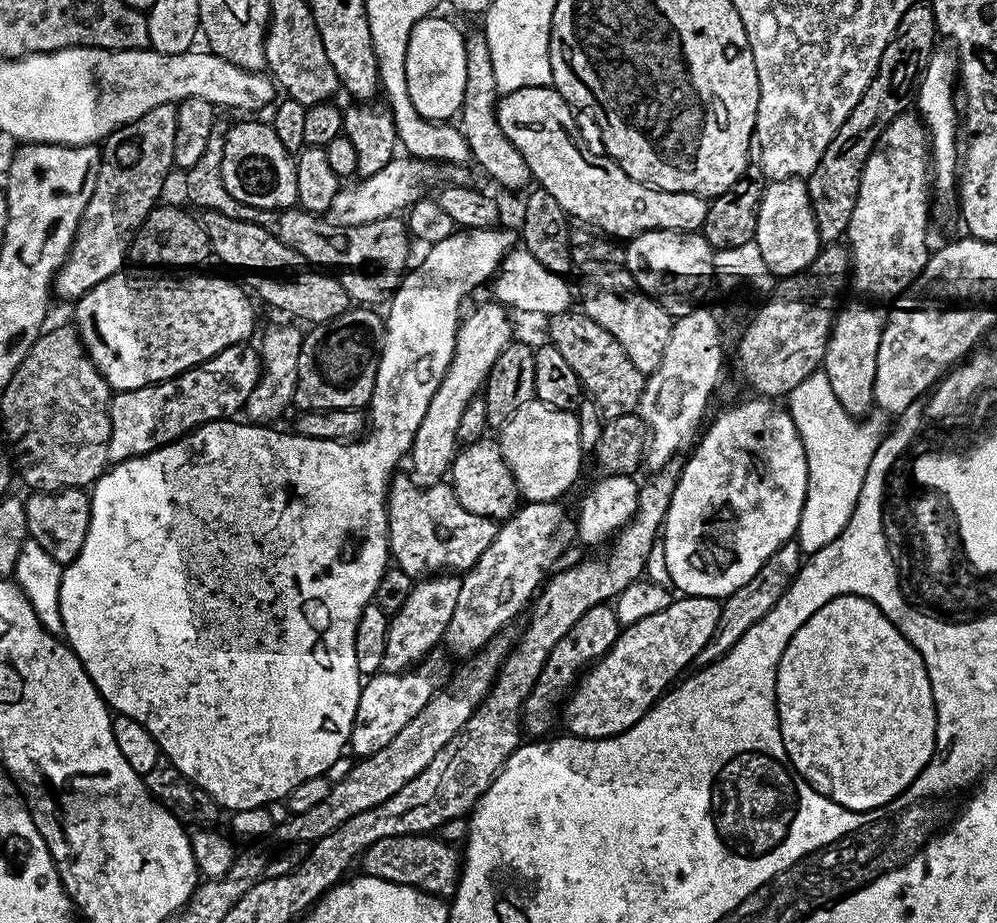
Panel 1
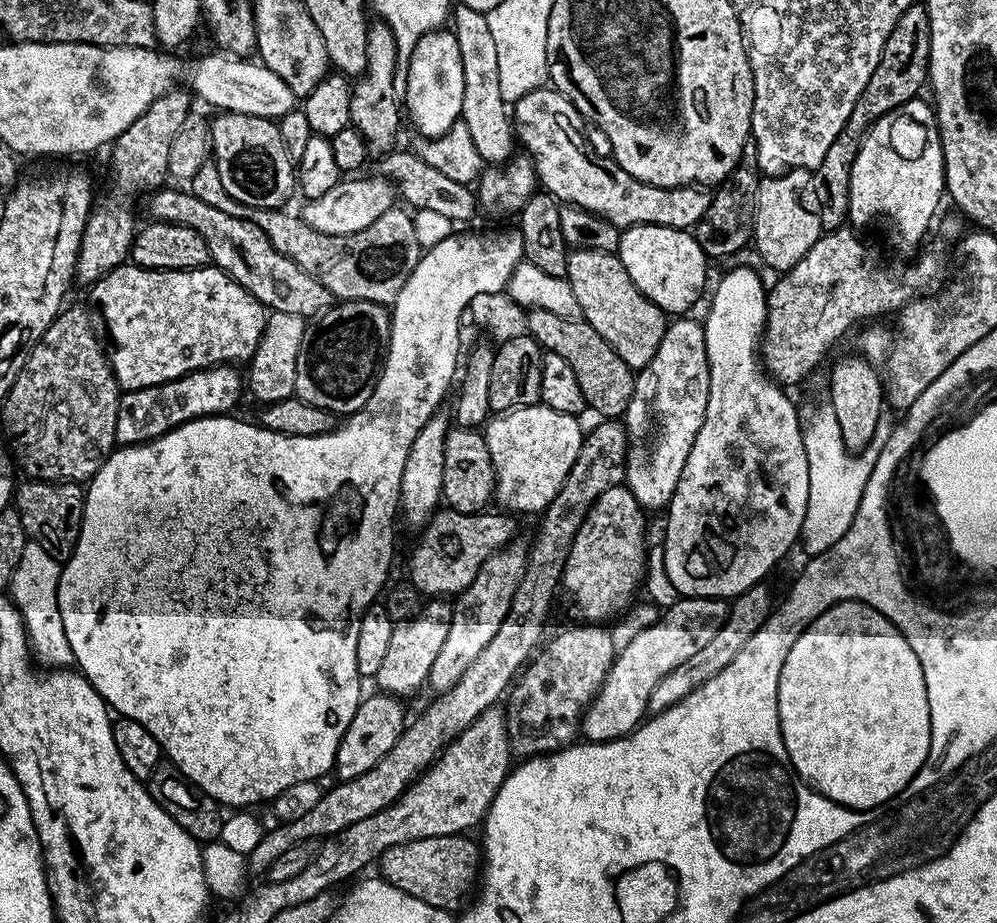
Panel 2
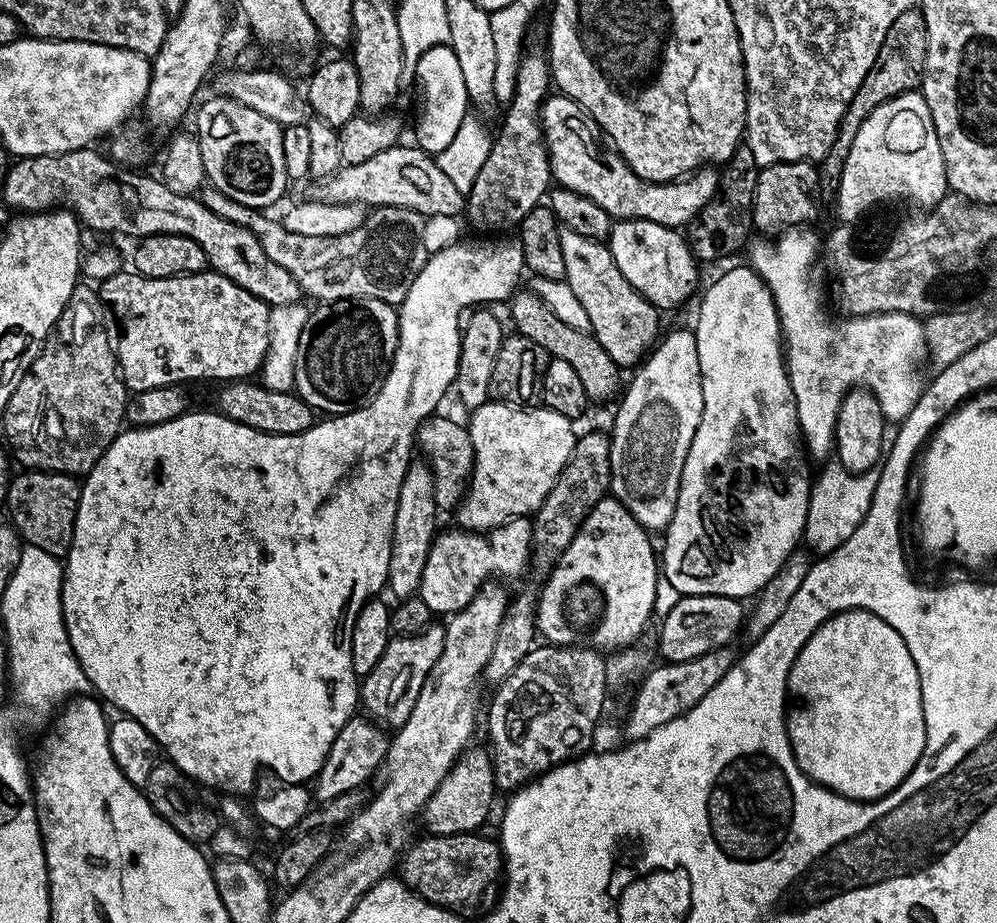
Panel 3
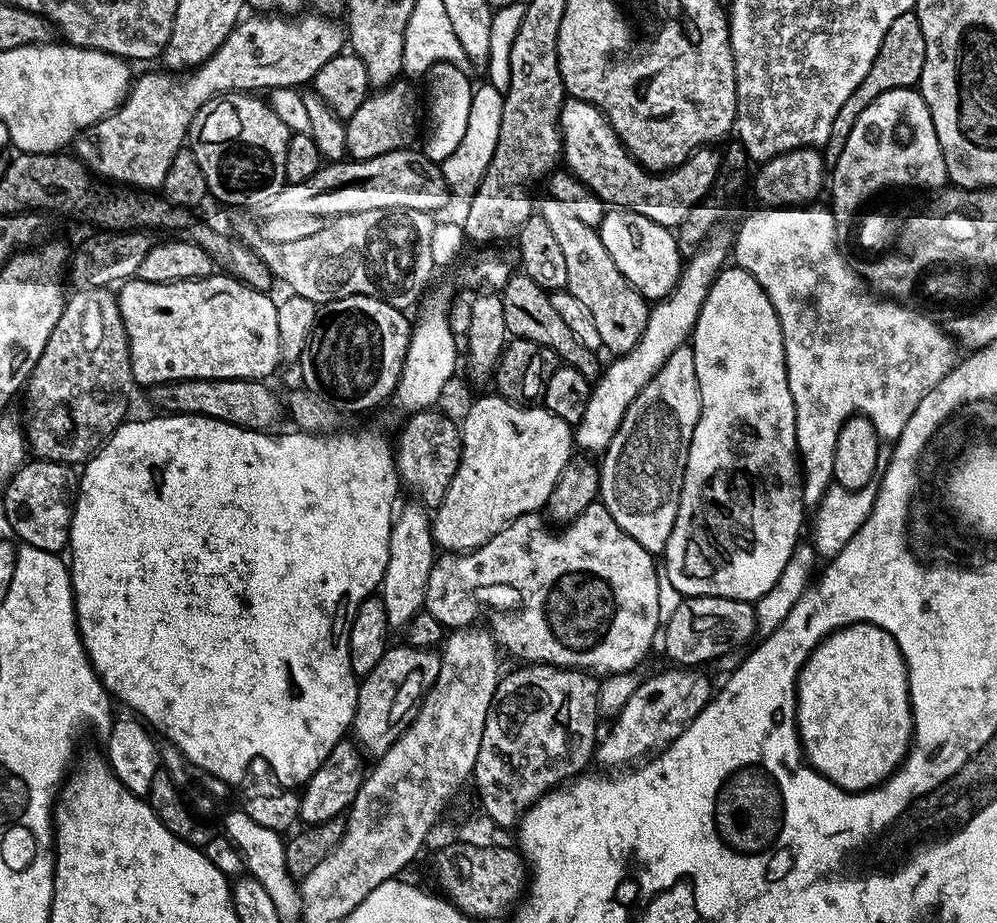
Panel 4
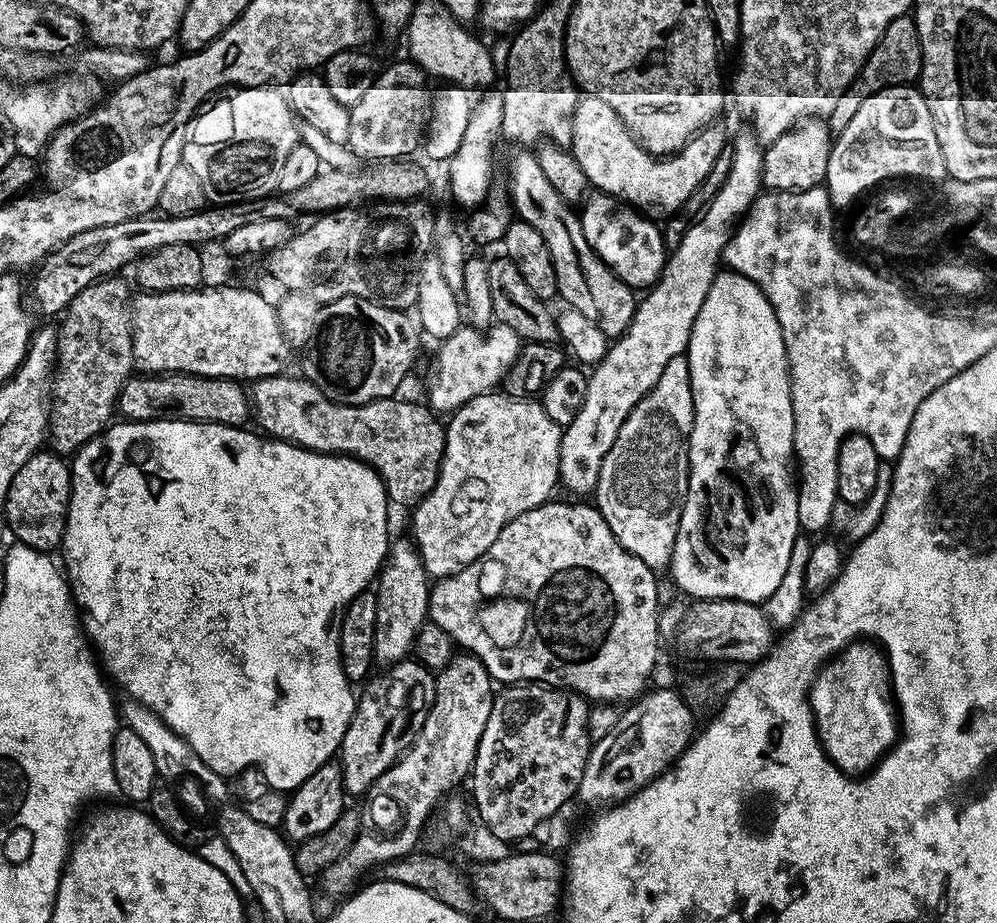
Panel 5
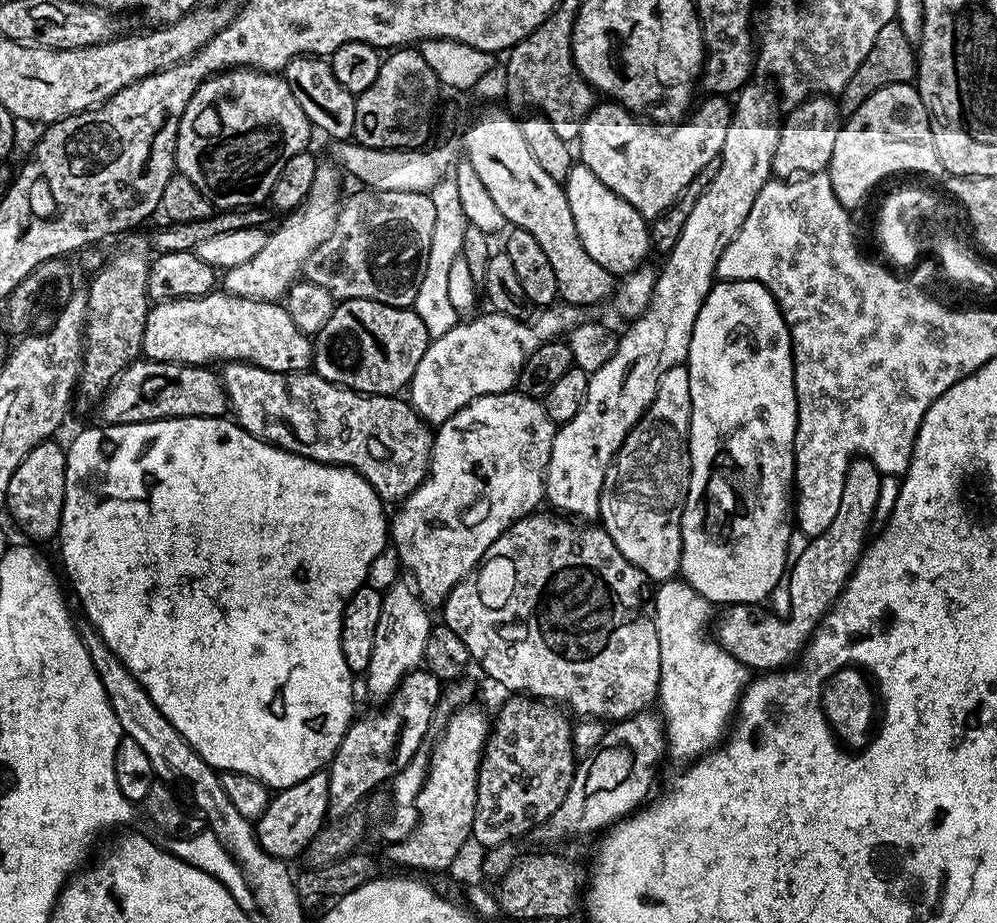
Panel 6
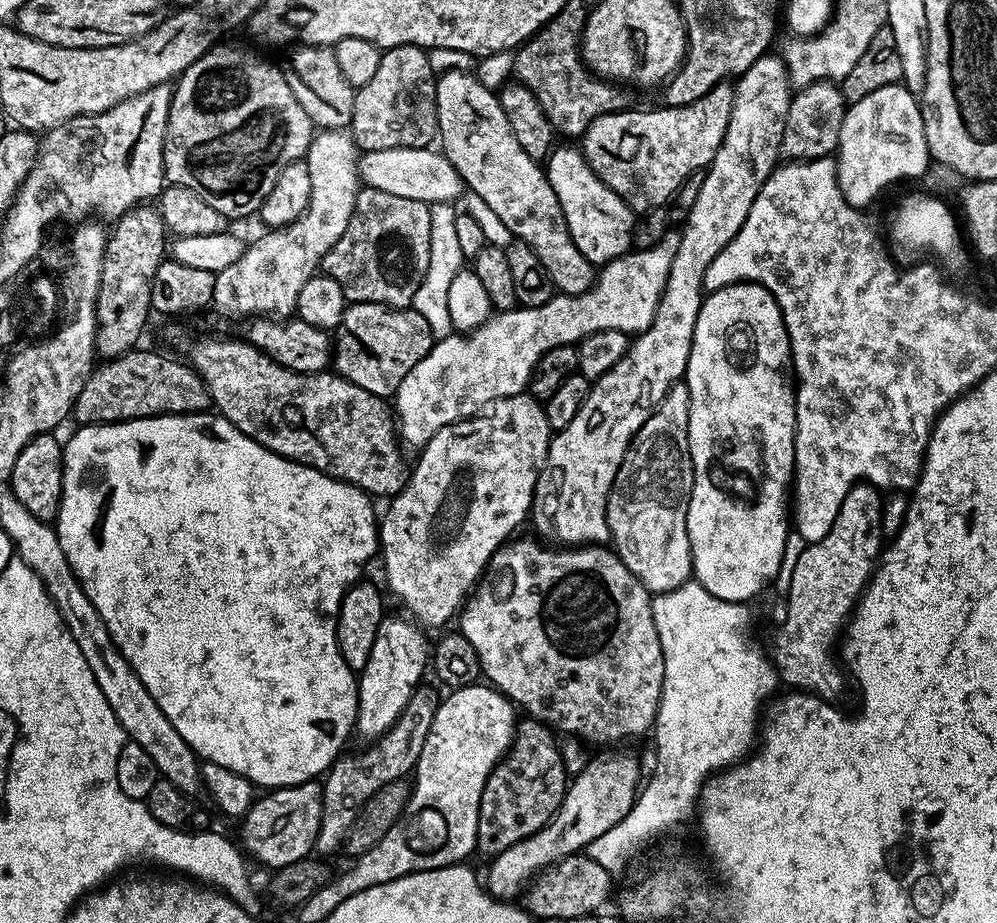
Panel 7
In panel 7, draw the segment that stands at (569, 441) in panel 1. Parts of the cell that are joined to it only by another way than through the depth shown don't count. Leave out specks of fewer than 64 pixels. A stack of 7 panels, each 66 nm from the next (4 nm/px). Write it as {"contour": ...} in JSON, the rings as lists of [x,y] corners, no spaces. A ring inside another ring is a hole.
{"contour":[[[521,394],[519,396],[507,396],[501,400],[495,400],[492,405],[479,416],[471,416],[468,420],[459,420],[450,426],[442,426],[434,438],[430,438],[428,444],[419,449],[420,461],[411,469],[408,484],[396,496],[391,497],[388,513],[383,513],[378,524],[378,552],[384,555],[384,580],[388,583],[387,591],[396,595],[396,600],[405,608],[403,611],[415,623],[428,628],[443,629],[448,619],[455,617],[461,611],[466,597],[473,591],[474,585],[485,575],[488,562],[492,555],[513,535],[512,531],[520,523],[529,519],[532,511],[532,496],[536,492],[536,483],[540,477],[540,471],[548,457],[548,442],[554,435],[553,429],[546,422],[543,403],[535,400],[533,396]]]}

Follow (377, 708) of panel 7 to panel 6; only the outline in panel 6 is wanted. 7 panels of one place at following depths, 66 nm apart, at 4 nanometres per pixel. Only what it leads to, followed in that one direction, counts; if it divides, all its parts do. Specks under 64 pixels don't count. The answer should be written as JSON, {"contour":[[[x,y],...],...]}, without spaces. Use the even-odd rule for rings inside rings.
{"contour":[[[405,580],[394,581],[382,592],[382,614],[378,617],[378,630],[374,630],[374,650],[370,654],[370,666],[366,673],[368,692],[379,702],[387,701],[405,674],[417,671],[423,665],[426,638],[434,623],[433,617],[428,617],[429,605]]]}

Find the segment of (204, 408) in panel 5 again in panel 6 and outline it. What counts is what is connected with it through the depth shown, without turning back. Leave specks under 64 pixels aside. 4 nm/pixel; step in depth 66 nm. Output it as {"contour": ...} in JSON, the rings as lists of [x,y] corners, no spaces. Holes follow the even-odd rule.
{"contour":[[[137,358],[127,364],[107,392],[100,397],[98,407],[105,425],[145,424],[155,420],[178,418],[218,418],[229,411],[228,395],[223,379],[203,364],[175,364]]]}

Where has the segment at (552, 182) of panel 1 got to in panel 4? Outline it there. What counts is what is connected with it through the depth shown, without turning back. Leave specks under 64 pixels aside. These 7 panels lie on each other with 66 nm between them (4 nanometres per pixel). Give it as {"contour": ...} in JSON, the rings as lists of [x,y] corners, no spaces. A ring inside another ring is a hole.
{"contour":[[[571,98],[565,99],[564,104],[560,107],[558,123],[560,126],[560,141],[564,143],[562,160],[567,171],[575,174],[586,186],[590,186],[590,190],[594,190],[594,194],[600,197],[605,205],[628,208],[632,212],[650,218],[650,222],[658,222],[658,226],[663,228],[673,230],[679,228],[686,218],[686,214],[690,214],[692,207],[700,203],[711,192],[722,171],[721,153],[719,151],[715,152],[717,149],[712,146],[697,148],[683,164],[679,164],[679,166],[669,171],[648,171],[629,154],[623,142],[616,137],[616,131],[608,124],[608,119],[590,102],[582,102]]]}

